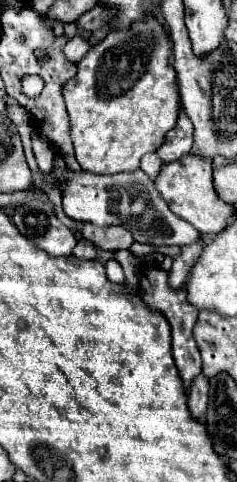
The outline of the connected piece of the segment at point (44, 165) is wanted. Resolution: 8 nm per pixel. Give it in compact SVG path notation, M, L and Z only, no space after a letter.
M36 130L31 132L32 150L38 164L39 169L44 173L48 173L53 166L53 159L56 155L50 144L45 144L47 139Z

